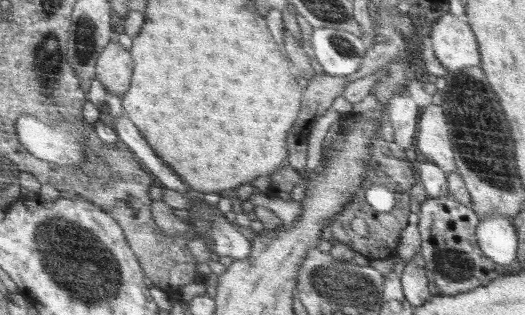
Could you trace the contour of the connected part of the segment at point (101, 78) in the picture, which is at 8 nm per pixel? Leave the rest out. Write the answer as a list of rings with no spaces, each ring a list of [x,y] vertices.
[[[119,42],[108,44],[96,61],[96,79],[109,92],[121,97],[129,90],[131,70],[131,54],[123,46],[119,46]]]

